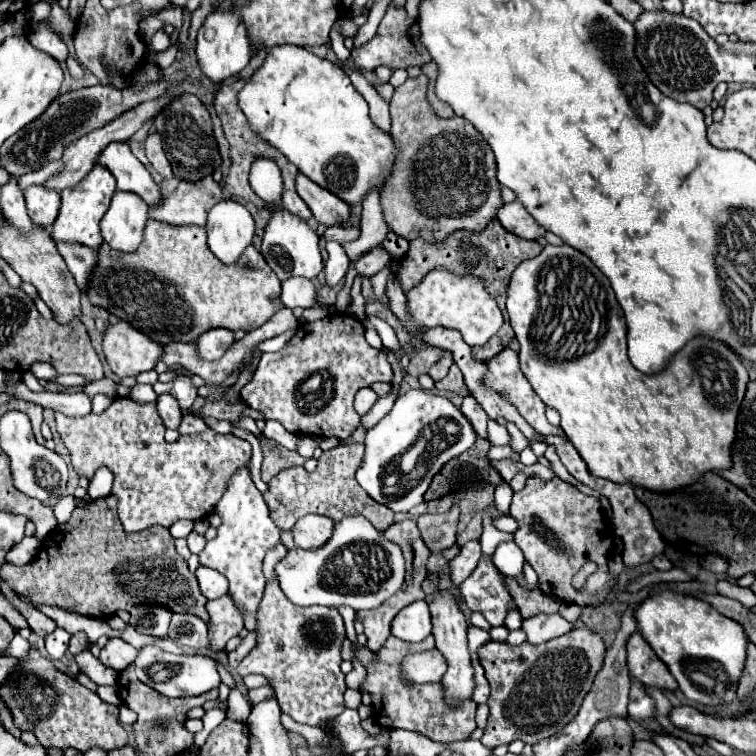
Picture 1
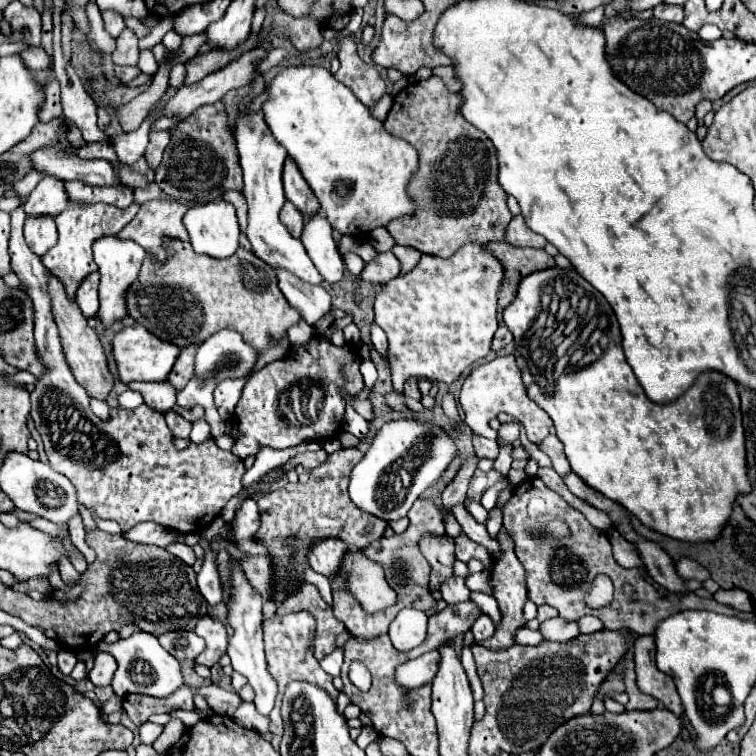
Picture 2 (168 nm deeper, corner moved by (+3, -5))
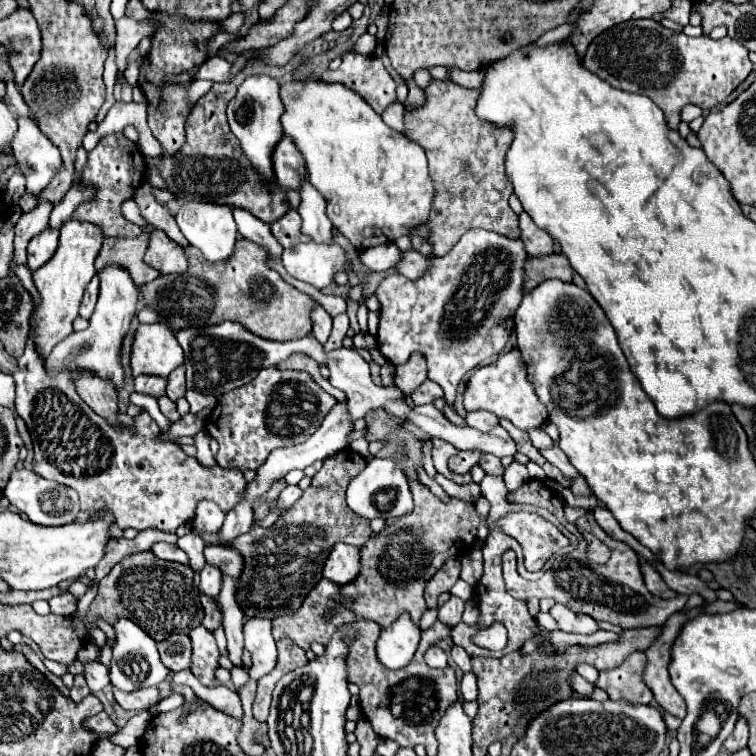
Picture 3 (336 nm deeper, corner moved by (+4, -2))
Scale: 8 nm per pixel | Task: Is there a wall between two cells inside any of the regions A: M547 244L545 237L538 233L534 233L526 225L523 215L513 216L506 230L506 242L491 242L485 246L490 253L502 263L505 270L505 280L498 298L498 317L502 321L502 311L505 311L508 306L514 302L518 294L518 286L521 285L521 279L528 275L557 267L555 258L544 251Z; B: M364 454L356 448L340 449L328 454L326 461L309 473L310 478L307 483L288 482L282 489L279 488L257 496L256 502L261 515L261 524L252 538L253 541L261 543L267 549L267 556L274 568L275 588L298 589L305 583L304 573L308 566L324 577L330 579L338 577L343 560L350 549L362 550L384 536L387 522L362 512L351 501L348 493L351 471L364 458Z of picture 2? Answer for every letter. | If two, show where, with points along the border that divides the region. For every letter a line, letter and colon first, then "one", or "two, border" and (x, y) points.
A: two, border (506, 242), (515, 246), (543, 248)
B: two, border (350, 548), (340, 538), (330, 537), (319, 540), (307, 553), (309, 565)

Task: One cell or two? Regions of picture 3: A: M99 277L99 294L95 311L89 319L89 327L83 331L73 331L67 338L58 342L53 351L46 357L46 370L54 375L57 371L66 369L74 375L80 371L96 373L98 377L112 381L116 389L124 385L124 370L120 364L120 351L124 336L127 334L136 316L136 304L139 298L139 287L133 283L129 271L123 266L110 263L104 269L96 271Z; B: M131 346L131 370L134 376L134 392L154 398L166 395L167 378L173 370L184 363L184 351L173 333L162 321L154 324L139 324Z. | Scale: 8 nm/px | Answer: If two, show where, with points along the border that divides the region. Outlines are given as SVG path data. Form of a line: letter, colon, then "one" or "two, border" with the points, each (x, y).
A: one
B: two, border (134, 377), (145, 373), (159, 375), (166, 379)

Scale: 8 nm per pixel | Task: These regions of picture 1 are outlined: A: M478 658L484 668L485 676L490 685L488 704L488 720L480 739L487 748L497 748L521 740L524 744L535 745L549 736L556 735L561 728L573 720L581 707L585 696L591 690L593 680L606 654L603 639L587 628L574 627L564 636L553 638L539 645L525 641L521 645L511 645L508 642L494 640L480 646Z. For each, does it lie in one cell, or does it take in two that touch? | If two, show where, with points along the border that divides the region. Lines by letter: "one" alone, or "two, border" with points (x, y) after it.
A: one

